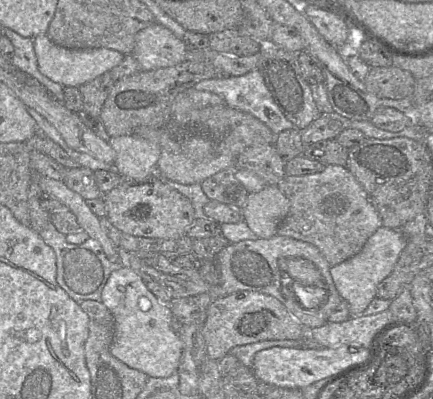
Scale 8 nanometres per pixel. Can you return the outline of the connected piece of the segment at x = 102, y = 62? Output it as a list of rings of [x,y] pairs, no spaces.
[[[46,34],[33,38],[34,51],[37,57],[38,70],[51,81],[65,87],[81,85],[103,75],[119,65],[124,55],[106,48],[71,50],[54,44]]]

